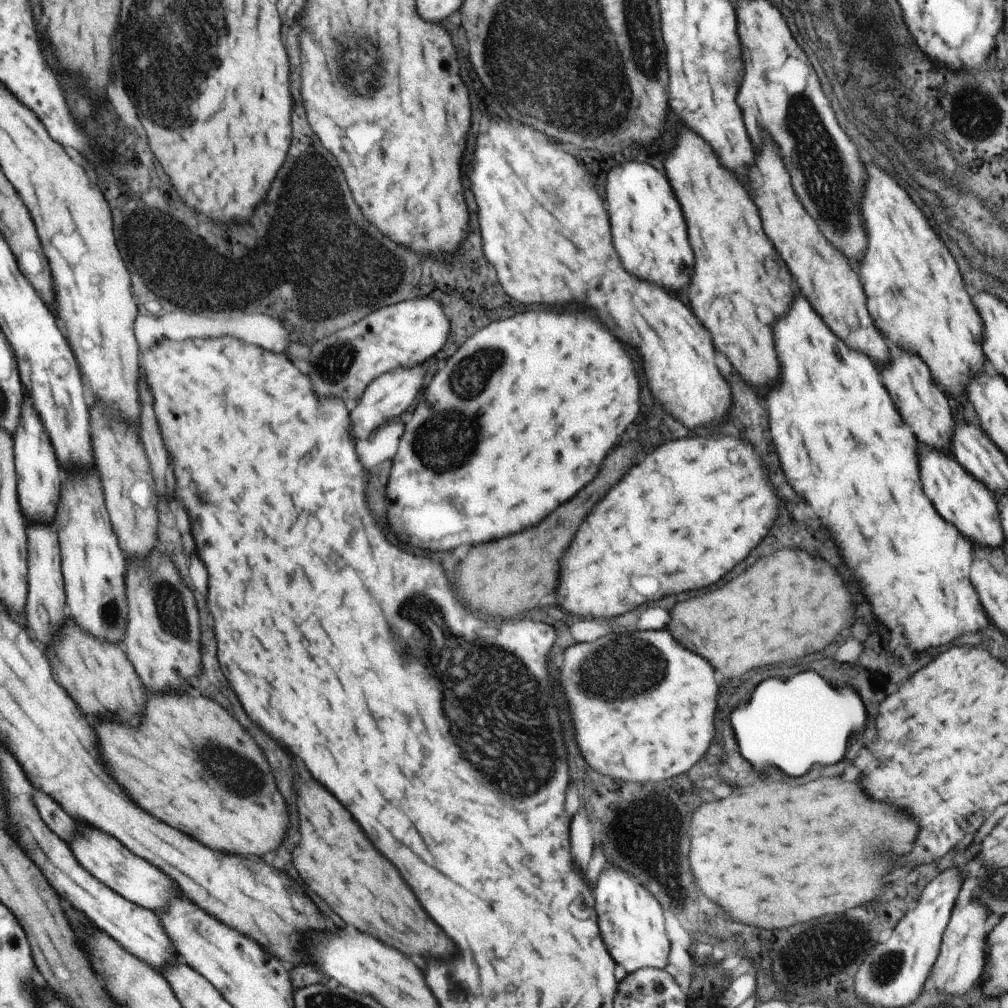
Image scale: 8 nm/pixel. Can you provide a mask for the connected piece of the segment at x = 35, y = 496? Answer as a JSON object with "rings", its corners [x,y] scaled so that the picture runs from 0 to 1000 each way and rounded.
{"rings":[[[30,397],[24,399],[24,413],[16,429],[16,468],[18,468],[18,496],[26,516],[38,518],[38,520],[52,518],[56,510],[58,494],[60,494],[62,470],[54,452],[50,435],[44,429],[44,423],[40,421],[40,415],[36,413]]]}

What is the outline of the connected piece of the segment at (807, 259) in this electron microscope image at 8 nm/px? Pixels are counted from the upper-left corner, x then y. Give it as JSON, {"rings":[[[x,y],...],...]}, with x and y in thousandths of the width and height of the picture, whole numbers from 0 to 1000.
{"rings":[[[762,137],[758,139],[756,153],[750,157],[750,163],[744,167],[742,177],[746,179],[746,196],[750,196],[748,200],[754,206],[758,230],[770,244],[774,254],[780,258],[796,294],[821,321],[821,325],[829,329],[833,337],[843,341],[845,347],[857,349],[863,357],[867,357],[869,363],[881,363],[883,349],[877,335],[867,325],[865,315],[861,313],[859,292],[855,288],[851,272],[843,266],[841,258],[831,248],[827,248],[821,238],[817,238],[810,220],[796,206],[794,198],[786,188],[778,161],[774,159],[770,145]]]}

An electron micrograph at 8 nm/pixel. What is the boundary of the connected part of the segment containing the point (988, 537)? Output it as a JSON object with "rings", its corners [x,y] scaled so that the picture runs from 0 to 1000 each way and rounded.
{"rings":[[[929,446],[913,448],[913,470],[917,476],[919,492],[925,496],[925,500],[933,508],[933,512],[937,512],[937,516],[946,520],[952,526],[952,530],[956,530],[970,542],[998,543],[989,496],[972,476],[966,476],[964,470],[960,470],[946,454],[937,452]]]}

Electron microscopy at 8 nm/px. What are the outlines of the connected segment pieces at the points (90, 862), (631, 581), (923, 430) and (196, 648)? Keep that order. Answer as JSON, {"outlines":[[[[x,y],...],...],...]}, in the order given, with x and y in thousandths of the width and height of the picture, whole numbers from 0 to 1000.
{"outlines":[[[[85,816],[76,821],[75,832],[69,834],[71,847],[94,872],[102,875],[121,891],[154,905],[162,902],[171,890],[177,889],[175,881],[171,881],[171,875],[167,873],[167,869],[163,869],[163,865],[159,865],[142,851],[133,849],[133,846],[123,841],[123,837],[119,837],[115,831]]],[[[722,433],[663,438],[625,464],[577,518],[556,556],[552,599],[567,611],[611,613],[671,585],[702,583],[754,540],[770,508],[772,494],[744,440]]],[[[895,351],[893,355],[885,357],[885,361],[879,367],[875,367],[875,377],[895,413],[895,417],[903,423],[907,433],[913,438],[917,438],[919,442],[940,450],[942,442],[944,442],[944,431],[946,431],[944,425],[948,421],[944,415],[942,401],[940,401],[938,393],[935,391],[935,387],[925,377],[921,363],[911,353]]],[[[151,550],[143,560],[129,558],[125,571],[127,606],[127,621],[121,636],[121,642],[127,655],[133,660],[133,665],[141,673],[141,679],[149,688],[183,688],[190,688],[189,674],[198,670],[198,611],[194,603],[192,589],[181,577],[173,559],[167,554],[159,554]]]]}

